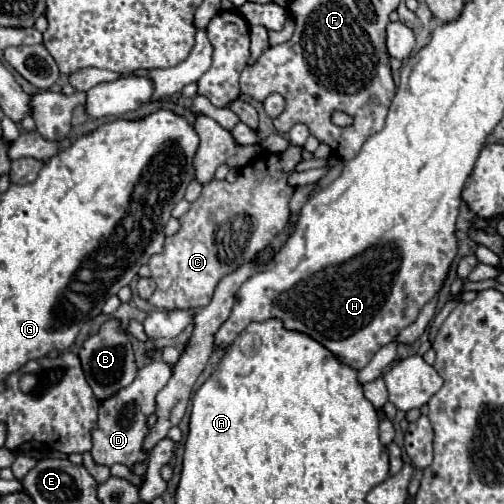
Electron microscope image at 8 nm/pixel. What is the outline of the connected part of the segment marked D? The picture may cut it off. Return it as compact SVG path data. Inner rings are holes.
M151 360L147 366L143 366L137 372L137 378L127 390L121 390L115 398L109 398L107 402L101 402L99 406L99 422L97 428L91 432L93 434L93 460L103 466L113 466L115 462L133 466L135 462L143 462L147 454L141 450L143 436L147 434L147 416L155 412L155 396L157 392L169 382L173 374L173 368L167 362L161 360Z

